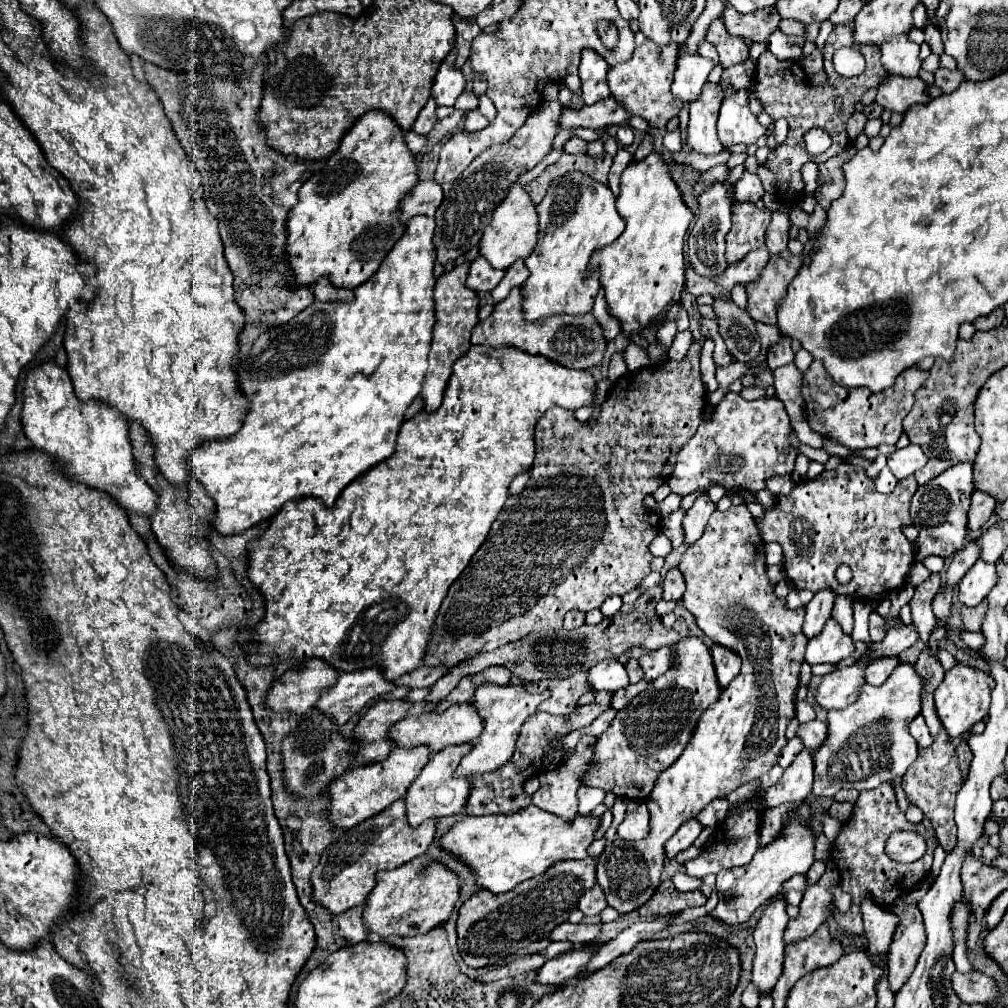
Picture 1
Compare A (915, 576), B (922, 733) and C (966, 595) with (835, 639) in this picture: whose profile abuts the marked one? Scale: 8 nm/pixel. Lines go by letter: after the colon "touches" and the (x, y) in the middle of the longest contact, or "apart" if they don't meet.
A: apart
B: apart
C: apart

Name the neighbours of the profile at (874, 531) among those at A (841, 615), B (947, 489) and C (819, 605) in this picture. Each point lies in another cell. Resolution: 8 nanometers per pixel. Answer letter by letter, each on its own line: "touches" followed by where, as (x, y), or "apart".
A: touches (846, 595)
B: touches (910, 505)
C: touches (826, 588)

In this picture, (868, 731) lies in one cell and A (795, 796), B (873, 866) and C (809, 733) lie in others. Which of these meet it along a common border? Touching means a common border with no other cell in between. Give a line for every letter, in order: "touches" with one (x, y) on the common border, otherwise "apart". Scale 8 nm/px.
A: touches (813, 772)
B: touches (876, 786)
C: touches (823, 740)

